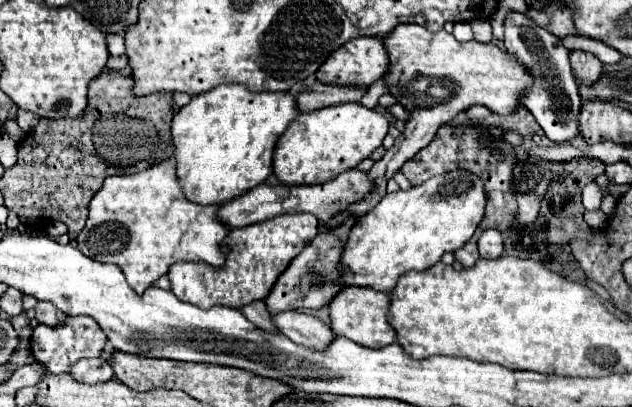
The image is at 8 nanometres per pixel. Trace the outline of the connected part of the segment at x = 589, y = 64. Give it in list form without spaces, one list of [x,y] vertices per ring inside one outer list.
[[[572,50],[570,62],[572,62],[572,72],[580,84],[596,84],[596,80],[602,74],[602,62],[590,52]]]

